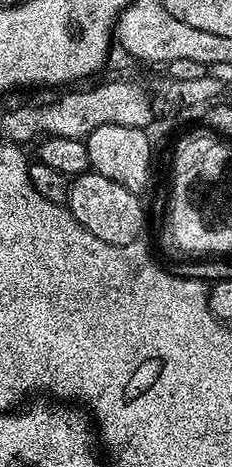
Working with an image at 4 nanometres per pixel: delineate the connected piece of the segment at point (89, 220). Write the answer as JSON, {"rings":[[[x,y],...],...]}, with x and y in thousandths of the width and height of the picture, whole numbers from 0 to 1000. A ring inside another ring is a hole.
{"rings":[[[375,366],[315,381],[293,407],[293,445],[397,503],[448,512],[474,525],[526,525],[599,514],[629,490],[629,456],[612,450],[616,424],[517,400],[448,375]]]}

